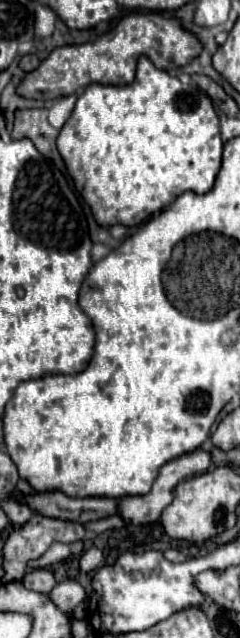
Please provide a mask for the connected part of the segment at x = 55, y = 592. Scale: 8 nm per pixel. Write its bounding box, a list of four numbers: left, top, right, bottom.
[50,579,86,615]

